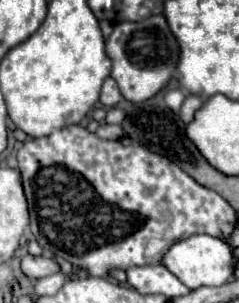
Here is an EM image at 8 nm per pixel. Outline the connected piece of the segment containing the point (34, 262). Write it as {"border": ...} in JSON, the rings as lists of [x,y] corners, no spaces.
{"border":[[[26,255],[22,259],[22,271],[28,275],[28,277],[46,277],[46,275],[54,275],[54,273],[60,273],[60,265],[58,261],[54,261],[52,257],[46,257],[46,255],[40,255],[40,257],[32,257],[32,255]]]}

